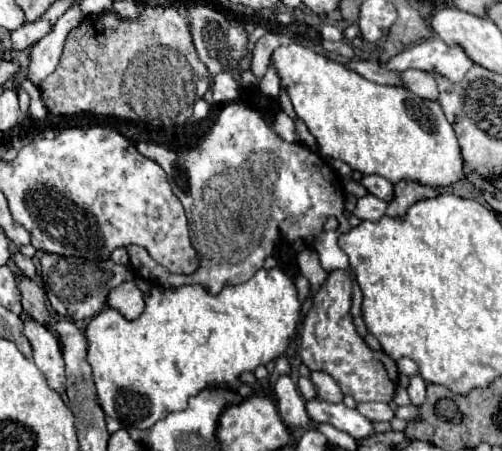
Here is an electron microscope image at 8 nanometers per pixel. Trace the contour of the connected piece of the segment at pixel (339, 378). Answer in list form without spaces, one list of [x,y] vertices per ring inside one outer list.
[[[331,271],[327,277],[327,283],[317,291],[313,297],[313,307],[309,309],[303,329],[301,329],[301,361],[311,369],[311,371],[323,371],[331,375],[339,387],[343,389],[345,395],[351,395],[355,401],[383,401],[389,403],[395,395],[397,383],[399,383],[399,371],[395,361],[385,355],[383,351],[373,351],[363,337],[355,331],[353,317],[351,317],[351,293],[353,293],[353,283],[345,271]]]

